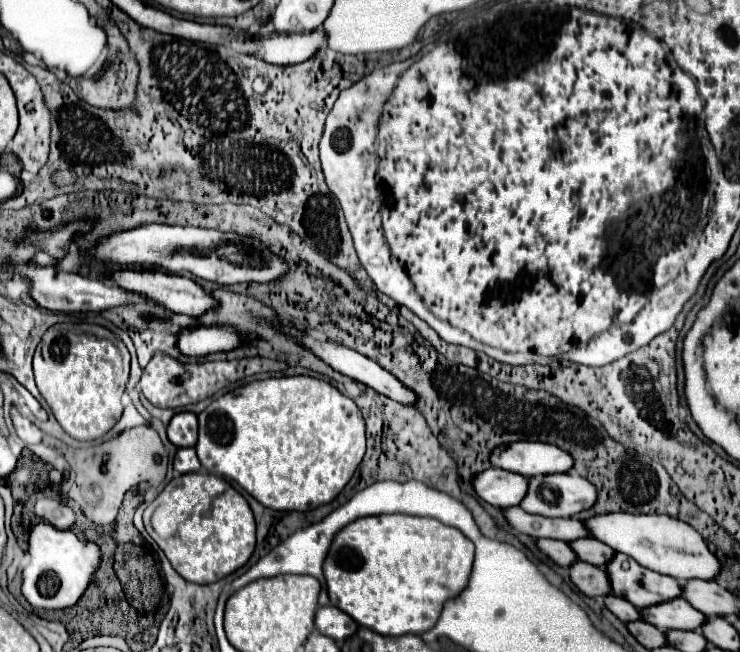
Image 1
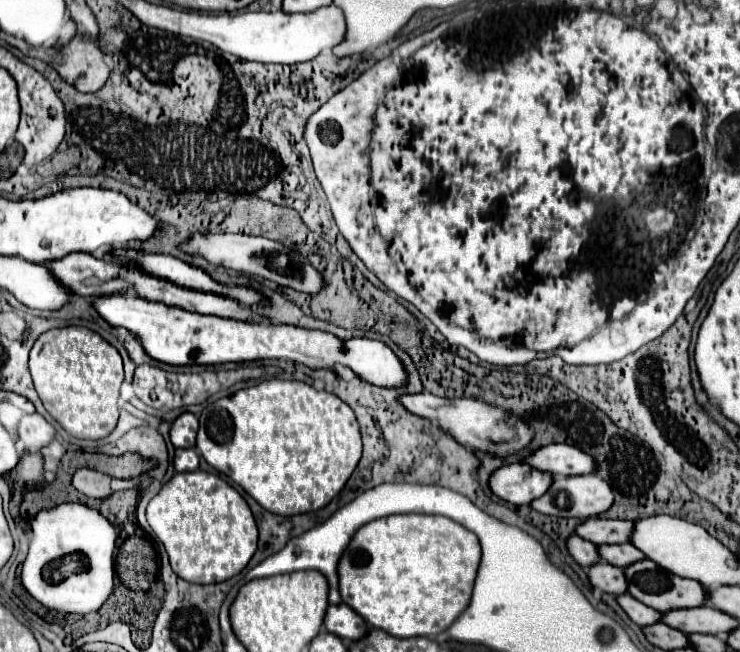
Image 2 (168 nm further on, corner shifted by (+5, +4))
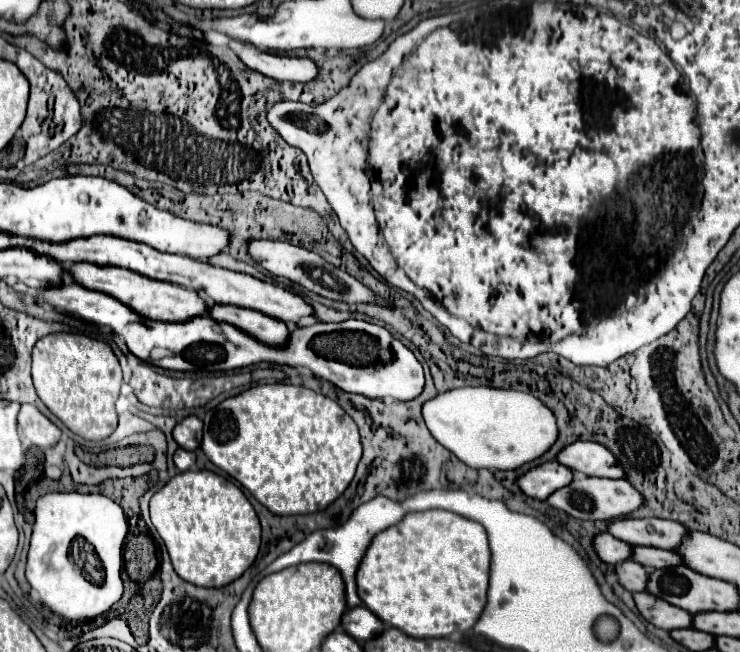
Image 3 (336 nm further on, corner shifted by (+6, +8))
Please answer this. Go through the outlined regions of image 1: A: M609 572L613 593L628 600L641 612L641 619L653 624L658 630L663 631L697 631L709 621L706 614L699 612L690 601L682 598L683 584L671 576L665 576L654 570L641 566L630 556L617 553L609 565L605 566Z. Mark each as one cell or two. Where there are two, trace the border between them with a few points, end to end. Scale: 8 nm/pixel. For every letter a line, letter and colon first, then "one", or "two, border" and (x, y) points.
A: two, border (681, 597), (660, 603), (639, 609)

